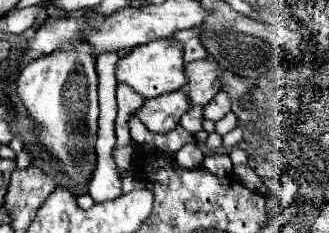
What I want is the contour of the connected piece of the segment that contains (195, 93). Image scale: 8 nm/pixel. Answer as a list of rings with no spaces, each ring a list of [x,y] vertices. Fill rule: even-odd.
[[[213,60],[189,62],[187,76],[187,96],[191,104],[207,104],[221,90],[221,66]]]

